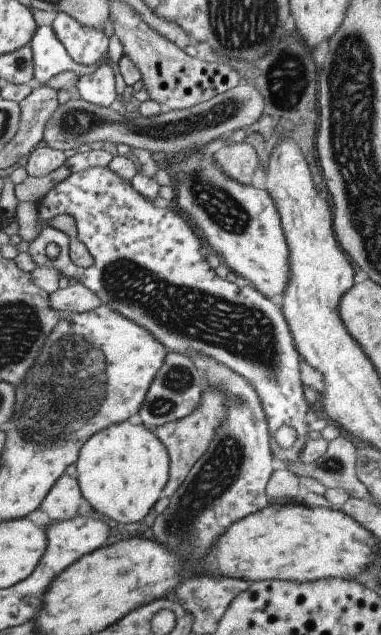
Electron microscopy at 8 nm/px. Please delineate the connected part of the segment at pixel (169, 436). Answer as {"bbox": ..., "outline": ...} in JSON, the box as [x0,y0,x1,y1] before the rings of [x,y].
{"bbox":[154,386,226,497],"outline":[[[204,386],[198,406],[188,416],[155,427],[154,434],[166,447],[169,460],[168,480],[166,480],[166,484],[162,488],[162,496],[170,497],[174,494],[174,490],[180,486],[190,467],[208,448],[208,444],[210,444],[212,436],[214,436],[214,430],[216,430],[216,426],[220,426],[224,422],[224,416],[226,416],[224,396],[220,394],[220,390],[210,390],[208,386]]]}

